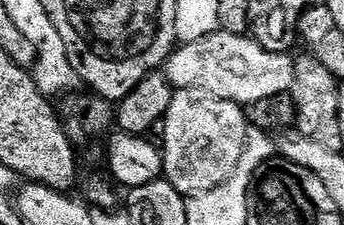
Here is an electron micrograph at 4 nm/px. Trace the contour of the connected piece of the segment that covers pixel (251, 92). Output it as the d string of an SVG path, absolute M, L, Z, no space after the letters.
M221 29L200 41L181 44L167 60L164 70L177 90L206 91L217 99L247 107L263 97L288 93L295 83L297 62L288 53L274 54L264 50L249 36Z

